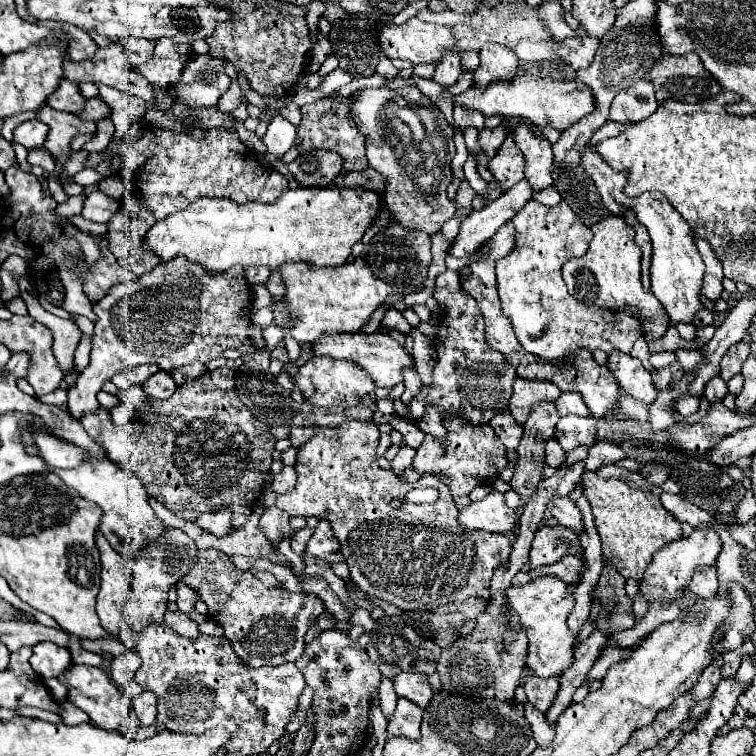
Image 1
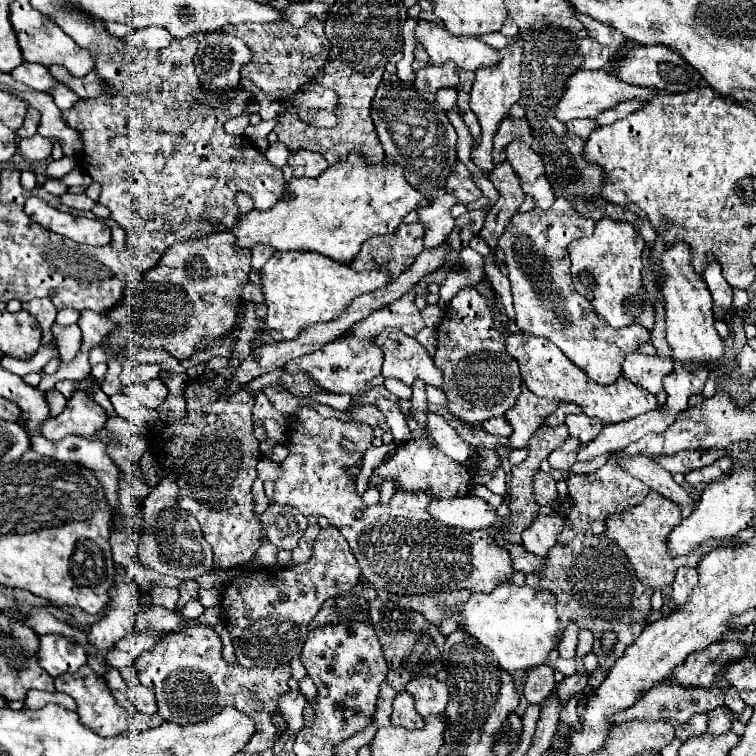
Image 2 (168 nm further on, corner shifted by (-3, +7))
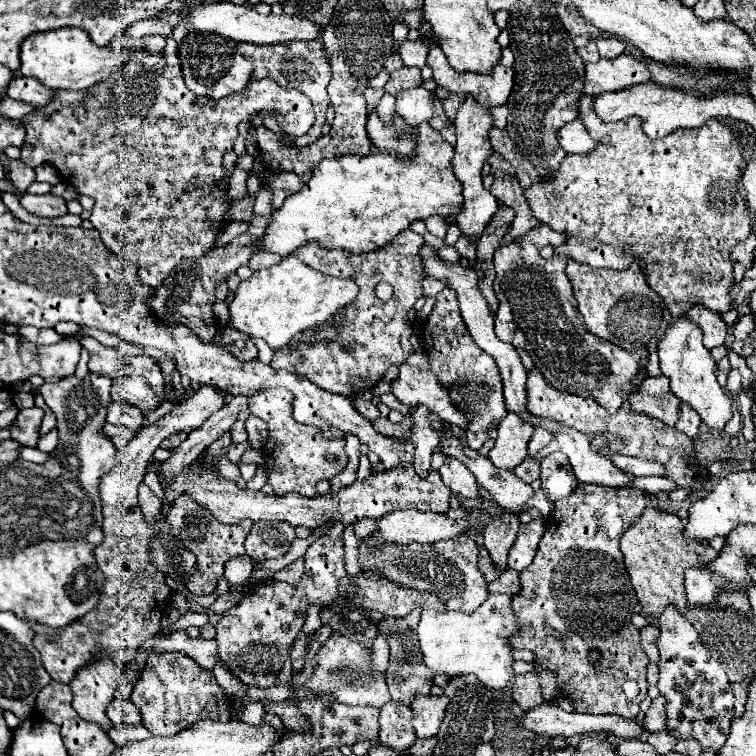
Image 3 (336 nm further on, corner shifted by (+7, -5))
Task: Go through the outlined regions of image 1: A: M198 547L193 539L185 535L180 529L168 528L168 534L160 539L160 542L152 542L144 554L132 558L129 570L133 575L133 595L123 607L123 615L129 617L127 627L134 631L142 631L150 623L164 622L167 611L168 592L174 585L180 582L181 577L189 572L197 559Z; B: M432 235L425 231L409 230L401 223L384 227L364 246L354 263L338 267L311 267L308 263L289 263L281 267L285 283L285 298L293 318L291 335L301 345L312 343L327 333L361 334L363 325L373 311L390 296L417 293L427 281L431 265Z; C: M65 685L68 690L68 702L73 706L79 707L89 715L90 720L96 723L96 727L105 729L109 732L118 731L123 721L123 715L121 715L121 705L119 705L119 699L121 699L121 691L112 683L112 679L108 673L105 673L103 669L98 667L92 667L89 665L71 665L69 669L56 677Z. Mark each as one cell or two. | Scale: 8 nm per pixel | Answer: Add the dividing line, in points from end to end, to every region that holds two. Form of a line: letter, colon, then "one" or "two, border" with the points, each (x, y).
A: one
B: one
C: one

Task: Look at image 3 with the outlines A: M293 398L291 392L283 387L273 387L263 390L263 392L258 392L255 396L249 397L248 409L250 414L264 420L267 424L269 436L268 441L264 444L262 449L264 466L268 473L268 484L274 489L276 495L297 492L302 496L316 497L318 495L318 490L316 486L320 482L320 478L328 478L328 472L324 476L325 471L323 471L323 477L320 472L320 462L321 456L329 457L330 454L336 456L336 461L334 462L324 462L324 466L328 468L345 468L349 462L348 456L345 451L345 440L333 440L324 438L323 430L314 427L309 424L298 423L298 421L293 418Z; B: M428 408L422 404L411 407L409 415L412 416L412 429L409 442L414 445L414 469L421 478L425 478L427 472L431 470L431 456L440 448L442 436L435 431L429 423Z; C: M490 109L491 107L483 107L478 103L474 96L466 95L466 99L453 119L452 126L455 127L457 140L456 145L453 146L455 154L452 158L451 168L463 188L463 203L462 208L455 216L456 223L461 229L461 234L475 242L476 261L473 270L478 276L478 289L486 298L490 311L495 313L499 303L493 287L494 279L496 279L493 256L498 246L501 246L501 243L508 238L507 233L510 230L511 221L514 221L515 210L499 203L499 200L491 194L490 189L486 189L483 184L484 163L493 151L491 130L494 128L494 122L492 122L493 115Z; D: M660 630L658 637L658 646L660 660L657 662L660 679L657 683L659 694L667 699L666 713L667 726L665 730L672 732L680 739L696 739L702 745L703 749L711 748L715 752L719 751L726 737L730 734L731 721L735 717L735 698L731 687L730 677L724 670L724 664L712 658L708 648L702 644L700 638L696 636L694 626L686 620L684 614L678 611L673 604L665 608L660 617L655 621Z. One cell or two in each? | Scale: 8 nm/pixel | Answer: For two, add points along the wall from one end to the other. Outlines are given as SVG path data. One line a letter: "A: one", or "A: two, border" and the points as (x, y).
A: one
B: one
C: two, border (499, 203), (488, 223), (476, 242)
D: one

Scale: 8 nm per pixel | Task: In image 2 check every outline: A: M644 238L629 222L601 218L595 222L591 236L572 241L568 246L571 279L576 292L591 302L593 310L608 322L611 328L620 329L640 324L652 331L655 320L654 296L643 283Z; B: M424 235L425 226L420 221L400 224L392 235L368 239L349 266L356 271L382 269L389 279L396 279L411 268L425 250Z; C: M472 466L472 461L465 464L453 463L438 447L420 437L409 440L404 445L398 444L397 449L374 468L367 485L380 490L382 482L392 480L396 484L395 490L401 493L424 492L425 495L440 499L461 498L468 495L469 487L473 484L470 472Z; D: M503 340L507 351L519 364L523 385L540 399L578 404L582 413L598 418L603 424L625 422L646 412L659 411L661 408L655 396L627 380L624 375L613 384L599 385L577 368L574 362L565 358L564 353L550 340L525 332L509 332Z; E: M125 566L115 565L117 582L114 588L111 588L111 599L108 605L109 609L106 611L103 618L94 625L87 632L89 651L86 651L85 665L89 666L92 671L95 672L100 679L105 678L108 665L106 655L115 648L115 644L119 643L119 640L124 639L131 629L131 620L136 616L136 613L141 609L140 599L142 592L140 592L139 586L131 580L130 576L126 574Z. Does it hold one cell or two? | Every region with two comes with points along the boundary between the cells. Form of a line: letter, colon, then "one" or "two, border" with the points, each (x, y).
A: one
B: one
C: one
D: one
E: one

